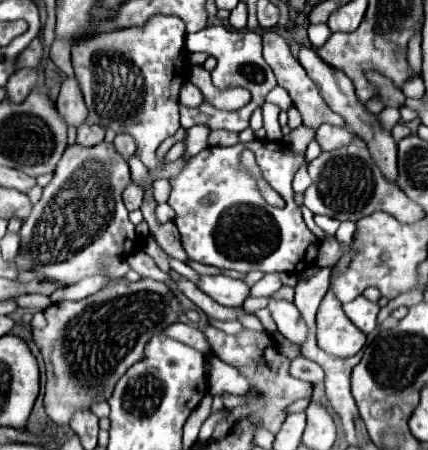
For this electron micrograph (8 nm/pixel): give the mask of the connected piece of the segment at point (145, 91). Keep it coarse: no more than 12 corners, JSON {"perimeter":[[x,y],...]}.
{"perimeter":[[184,22],[72,42],[88,122],[136,138],[150,172],[176,134]]}

